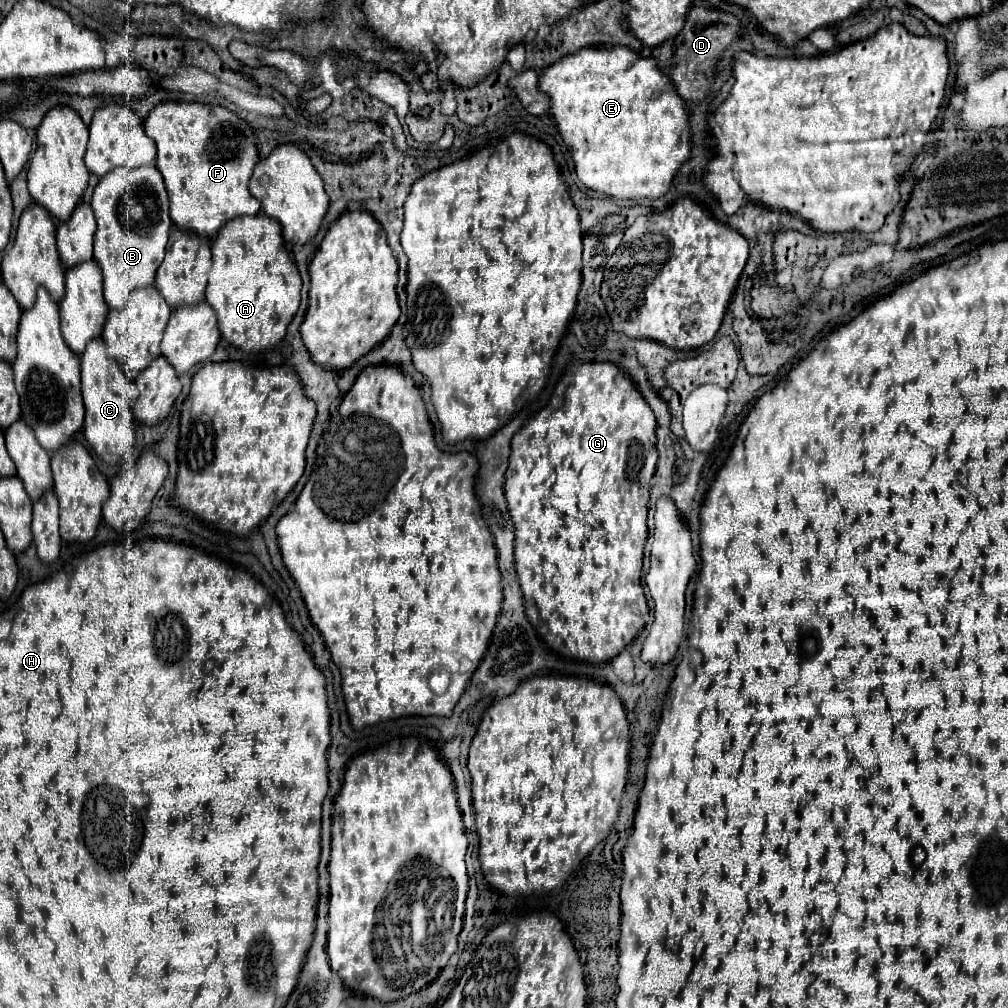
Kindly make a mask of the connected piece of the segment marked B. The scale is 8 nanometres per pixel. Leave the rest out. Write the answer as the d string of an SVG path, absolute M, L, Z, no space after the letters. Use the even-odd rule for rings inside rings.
M154 165L134 169L112 169L96 185L92 195L92 209L98 223L94 235L94 259L102 269L104 299L110 309L120 309L128 301L130 291L154 285L156 269L164 259L164 247L168 243L172 219L160 171ZM118 209L144 209L142 221L134 221L140 227L134 231L126 229L118 217Z

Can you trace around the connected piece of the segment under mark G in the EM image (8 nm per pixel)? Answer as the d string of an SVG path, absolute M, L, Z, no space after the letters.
M572 359L564 375L560 377L558 385L554 387L554 395L550 403L546 405L546 409L538 411L512 437L512 453L510 453L510 463L506 471L504 491L506 491L510 515L516 525L516 545L514 545L516 571L518 571L520 587L524 593L526 613L528 613L530 623L538 629L544 641L560 655L590 661L590 663L610 661L628 643L632 643L638 629L646 625L649 608L640 577L642 577L642 555L644 555L644 545L648 537L646 517L648 517L648 501L650 501L650 481L656 471L656 459L658 459L654 425L656 425L656 419L652 415L652 409L648 407L648 403L644 403L644 397L640 395L640 391L636 391L636 385L632 383L632 379L628 379L614 363L576 363Z

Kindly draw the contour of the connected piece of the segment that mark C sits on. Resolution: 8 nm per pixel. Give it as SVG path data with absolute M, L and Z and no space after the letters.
M96 337L88 343L84 353L80 355L82 361L82 397L86 407L86 419L84 419L84 435L86 441L94 447L96 455L116 465L124 453L130 451L134 445L134 415L132 415L132 403L138 397L138 391L134 383L120 371L116 359L112 359L104 347L104 339Z

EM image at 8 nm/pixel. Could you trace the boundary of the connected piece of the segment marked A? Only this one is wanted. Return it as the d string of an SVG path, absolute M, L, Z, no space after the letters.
M266 215L240 217L226 223L212 241L212 269L206 301L216 311L220 333L244 351L274 347L286 333L300 305L302 279L280 235L280 223Z

